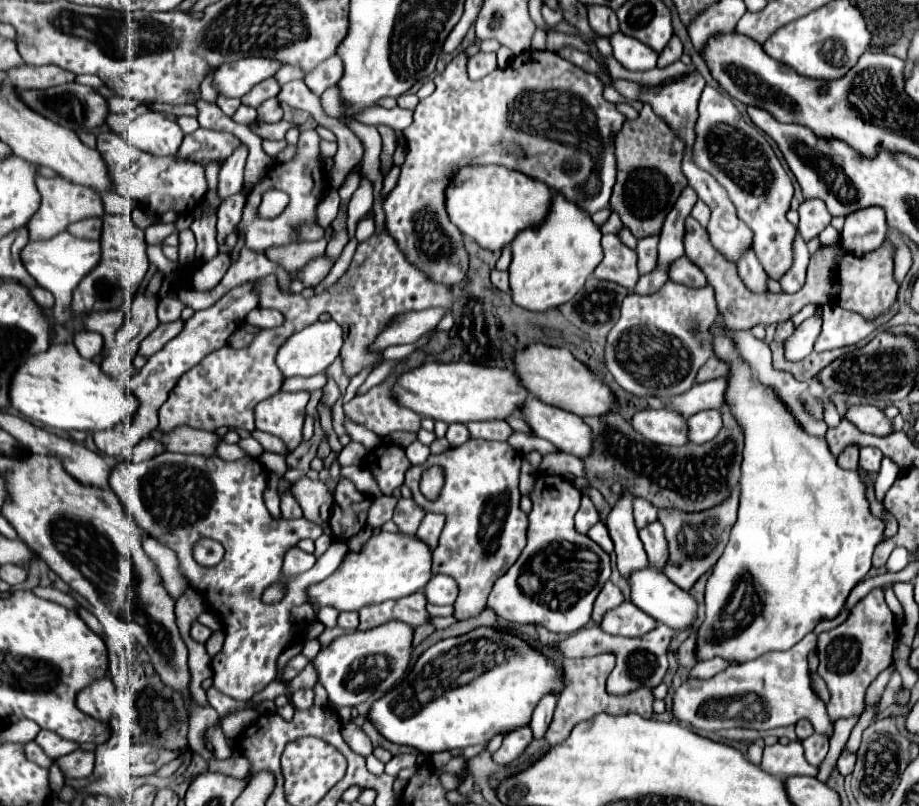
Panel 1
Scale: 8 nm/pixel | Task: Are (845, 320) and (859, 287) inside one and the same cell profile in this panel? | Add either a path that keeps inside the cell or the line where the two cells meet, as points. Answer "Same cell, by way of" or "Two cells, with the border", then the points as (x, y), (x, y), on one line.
Two cells, with the border (837, 305), (839, 305), (841, 309), (845, 309), (845, 311), (859, 313), (859, 315), (861, 315), (861, 317), (864, 317), (867, 321), (876, 320)

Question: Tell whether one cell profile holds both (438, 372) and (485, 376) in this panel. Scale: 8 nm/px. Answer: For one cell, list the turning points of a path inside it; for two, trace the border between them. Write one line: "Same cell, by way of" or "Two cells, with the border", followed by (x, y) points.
Same cell, by way of (462, 371)

